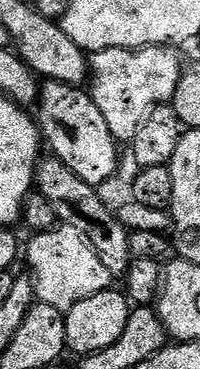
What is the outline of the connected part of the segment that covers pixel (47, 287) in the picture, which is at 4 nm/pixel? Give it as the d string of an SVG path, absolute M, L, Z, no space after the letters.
M59 225L50 231L39 231L31 239L34 240L27 251L25 248L24 259L30 262L28 271L34 281L37 302L47 303L52 309L65 313L72 305L84 301L84 297L111 290L112 276L104 269L104 261L100 261L92 241L88 241L80 229Z

